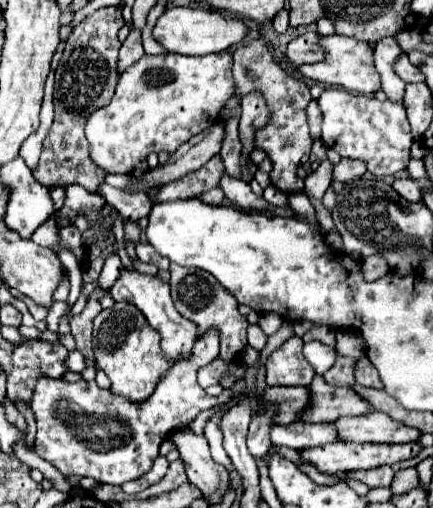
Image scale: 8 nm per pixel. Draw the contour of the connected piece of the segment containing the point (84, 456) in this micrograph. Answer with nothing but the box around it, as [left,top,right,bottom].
[30,329,232,485]

